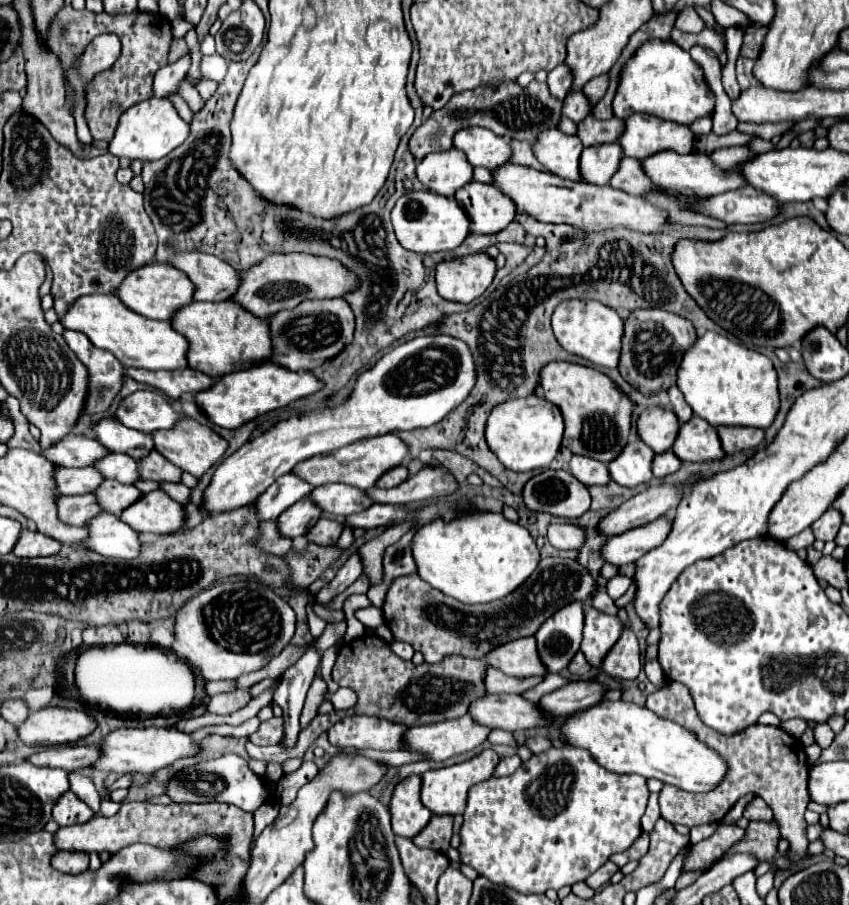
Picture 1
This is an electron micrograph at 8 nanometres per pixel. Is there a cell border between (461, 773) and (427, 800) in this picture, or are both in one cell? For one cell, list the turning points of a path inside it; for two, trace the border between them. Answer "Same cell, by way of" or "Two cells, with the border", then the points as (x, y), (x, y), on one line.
Same cell, by way of (451, 770), (426, 797)

